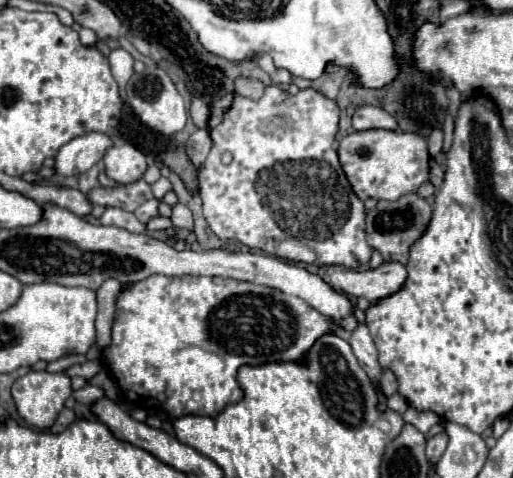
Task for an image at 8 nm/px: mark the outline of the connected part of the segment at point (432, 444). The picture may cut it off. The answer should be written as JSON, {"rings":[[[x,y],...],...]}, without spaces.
{"rings":[[[445,432],[429,438],[429,440],[427,440],[427,458],[429,458],[431,462],[437,462],[437,460],[441,458],[441,454],[445,452],[447,442],[449,442],[449,436],[447,436]]]}

